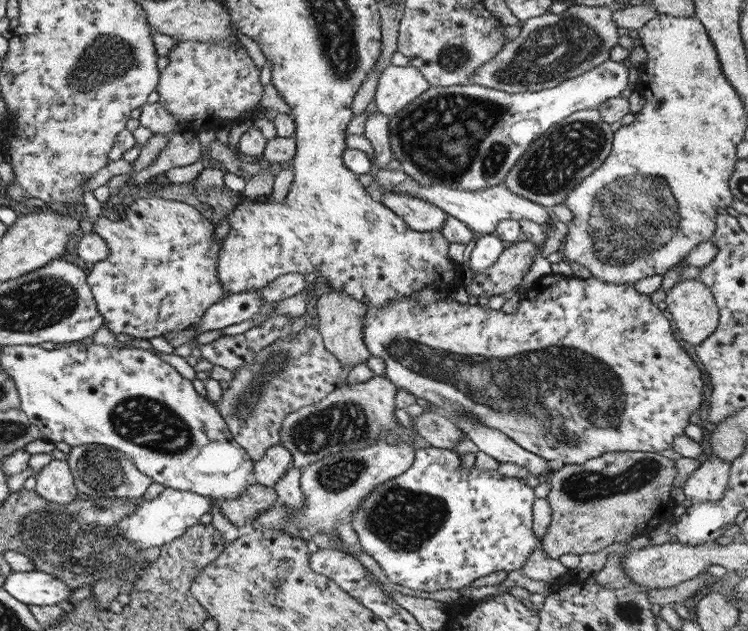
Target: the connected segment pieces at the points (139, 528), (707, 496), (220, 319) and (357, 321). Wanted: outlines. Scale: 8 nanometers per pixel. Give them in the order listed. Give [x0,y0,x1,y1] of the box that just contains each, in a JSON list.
[[117,488,211,552],[684,454,732,502],[193,290,264,332],[316,288,371,369]]

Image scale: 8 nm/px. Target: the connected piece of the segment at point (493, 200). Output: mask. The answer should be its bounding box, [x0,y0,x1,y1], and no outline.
[366,182,554,235]

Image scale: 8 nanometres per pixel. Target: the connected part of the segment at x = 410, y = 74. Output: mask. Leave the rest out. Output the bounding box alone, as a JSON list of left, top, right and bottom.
[374,64,429,115]

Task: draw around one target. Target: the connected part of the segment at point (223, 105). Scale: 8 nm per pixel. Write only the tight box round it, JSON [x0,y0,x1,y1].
[156,41,261,134]

